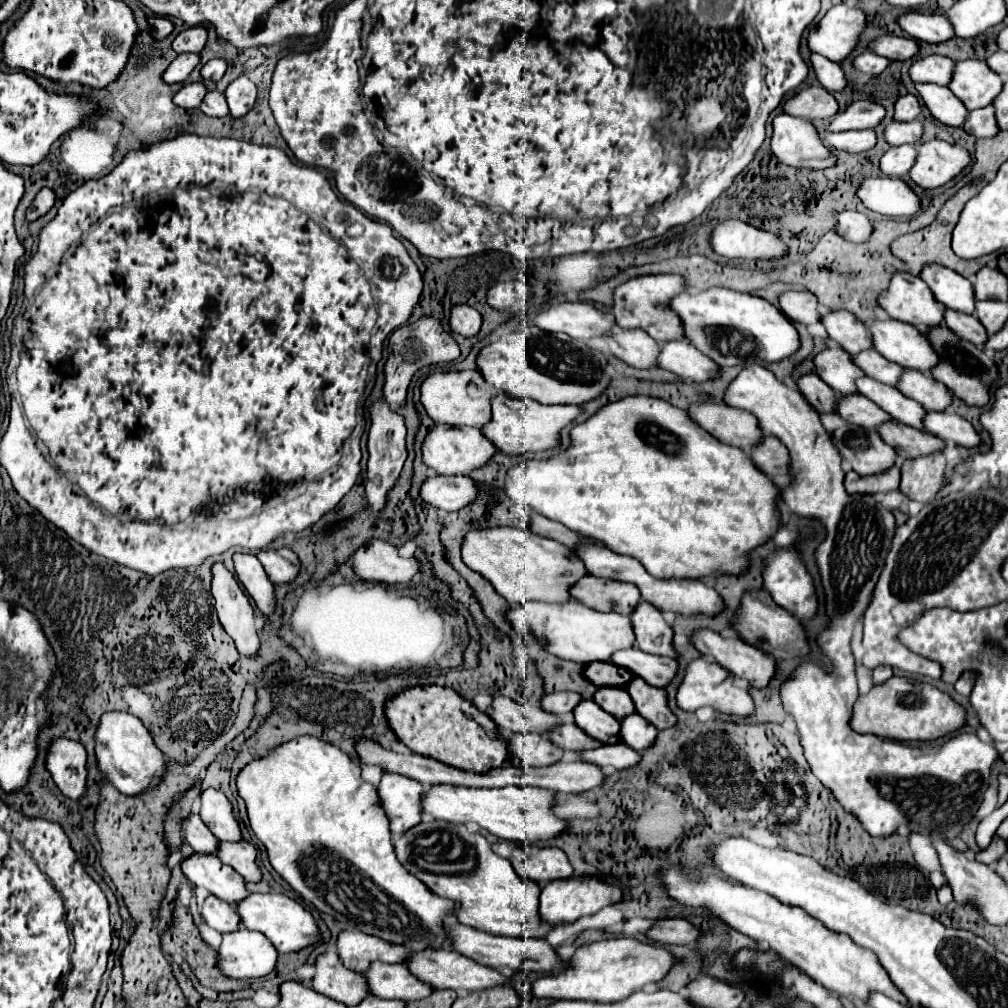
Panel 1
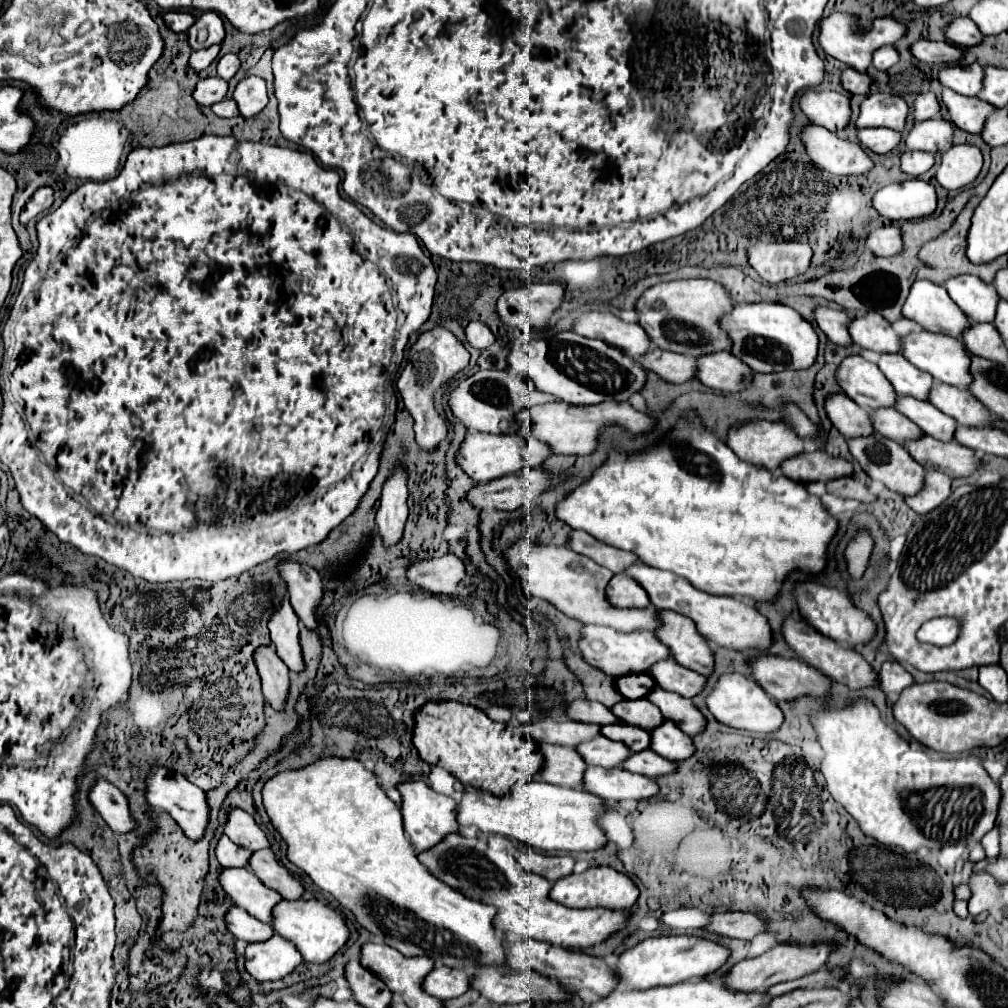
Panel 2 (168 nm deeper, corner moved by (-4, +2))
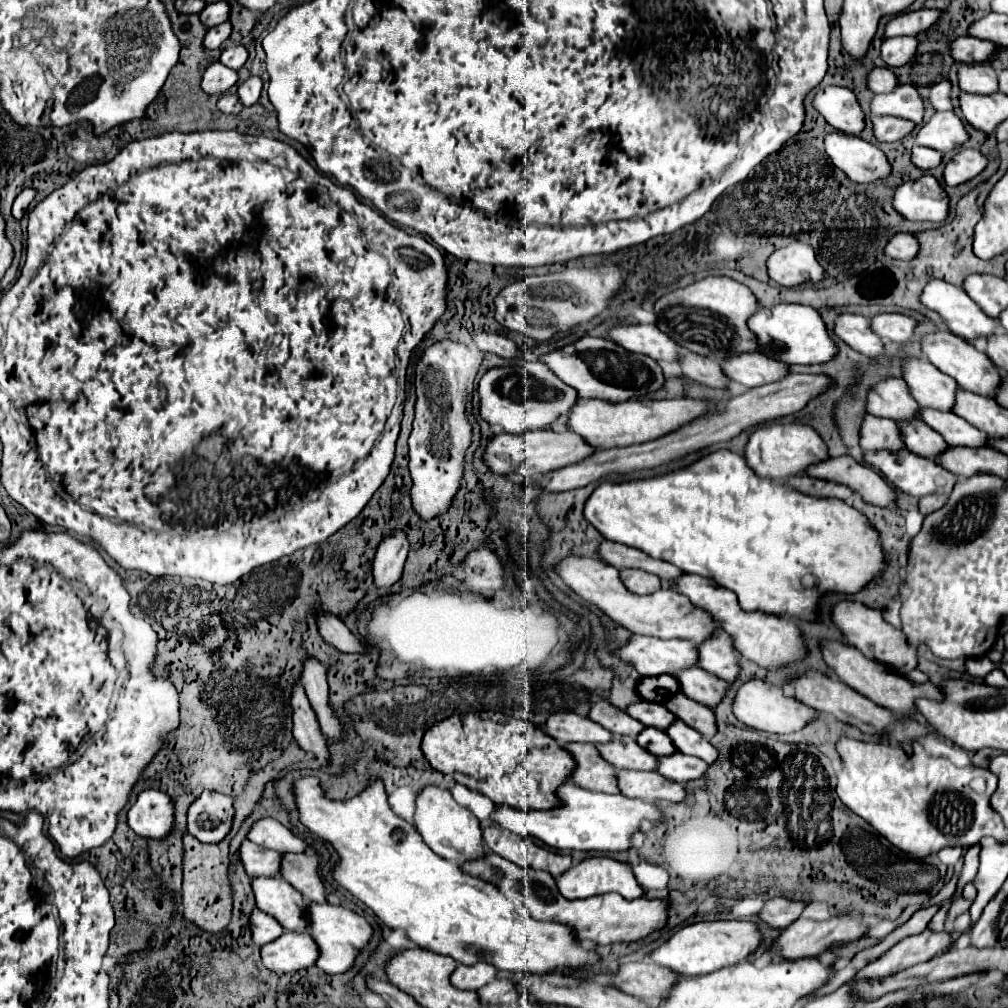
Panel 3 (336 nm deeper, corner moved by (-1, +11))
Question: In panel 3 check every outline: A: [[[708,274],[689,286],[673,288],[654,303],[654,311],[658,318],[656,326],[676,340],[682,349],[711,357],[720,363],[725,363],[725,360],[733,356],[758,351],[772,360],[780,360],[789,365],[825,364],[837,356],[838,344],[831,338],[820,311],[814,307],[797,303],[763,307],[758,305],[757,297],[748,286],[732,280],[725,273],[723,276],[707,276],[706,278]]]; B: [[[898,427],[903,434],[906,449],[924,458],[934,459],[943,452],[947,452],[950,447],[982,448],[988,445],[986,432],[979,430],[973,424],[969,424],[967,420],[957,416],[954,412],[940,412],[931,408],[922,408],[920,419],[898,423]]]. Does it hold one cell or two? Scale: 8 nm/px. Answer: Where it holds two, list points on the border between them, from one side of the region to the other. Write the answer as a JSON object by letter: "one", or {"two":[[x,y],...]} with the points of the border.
{"A":{"two":[[758,305],[756,311],[747,320],[748,328],[756,336],[758,350]]},"B":{"two":[[919,419],[922,419],[932,427],[950,446]]}}

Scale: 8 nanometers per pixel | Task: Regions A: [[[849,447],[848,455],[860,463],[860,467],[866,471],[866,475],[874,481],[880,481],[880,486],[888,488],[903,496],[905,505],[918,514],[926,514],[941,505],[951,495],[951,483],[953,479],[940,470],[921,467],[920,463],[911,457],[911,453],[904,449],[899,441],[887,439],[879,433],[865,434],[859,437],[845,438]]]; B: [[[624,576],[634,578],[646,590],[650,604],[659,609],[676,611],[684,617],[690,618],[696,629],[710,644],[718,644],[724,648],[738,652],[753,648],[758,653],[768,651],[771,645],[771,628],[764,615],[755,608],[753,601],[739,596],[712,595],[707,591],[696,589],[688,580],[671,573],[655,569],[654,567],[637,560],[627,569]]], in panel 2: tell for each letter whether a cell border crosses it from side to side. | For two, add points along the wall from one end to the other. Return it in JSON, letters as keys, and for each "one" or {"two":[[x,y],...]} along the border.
{"A":{"two":[[927,470],[919,489],[915,493],[903,496]]},"B":"one"}

